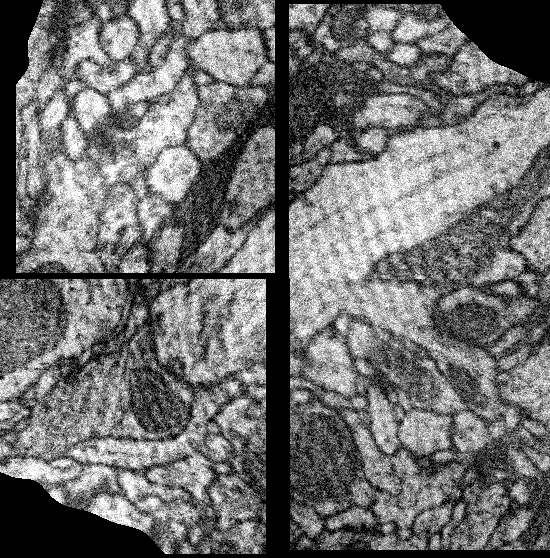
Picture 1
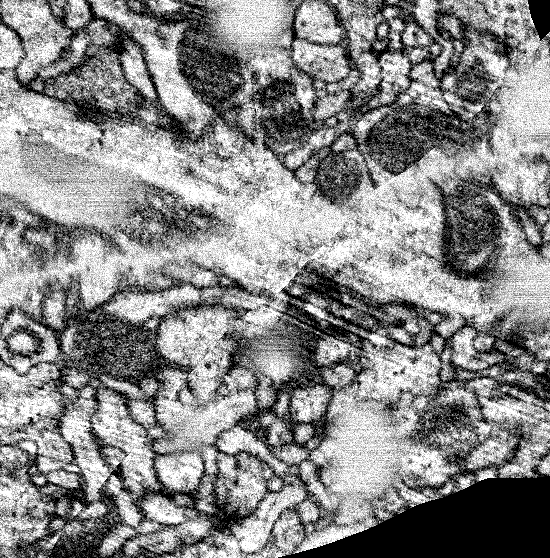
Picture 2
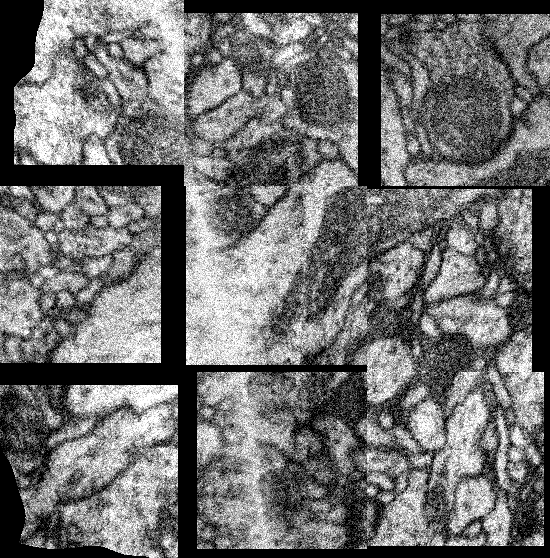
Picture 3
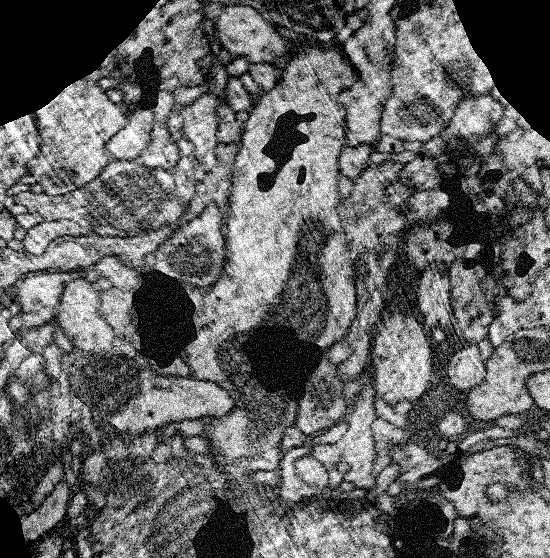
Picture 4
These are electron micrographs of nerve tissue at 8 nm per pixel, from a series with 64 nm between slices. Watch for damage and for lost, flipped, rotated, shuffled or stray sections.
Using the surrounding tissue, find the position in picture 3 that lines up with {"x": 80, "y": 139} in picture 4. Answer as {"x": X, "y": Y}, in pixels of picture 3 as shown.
{"x": 67, "y": 126}

